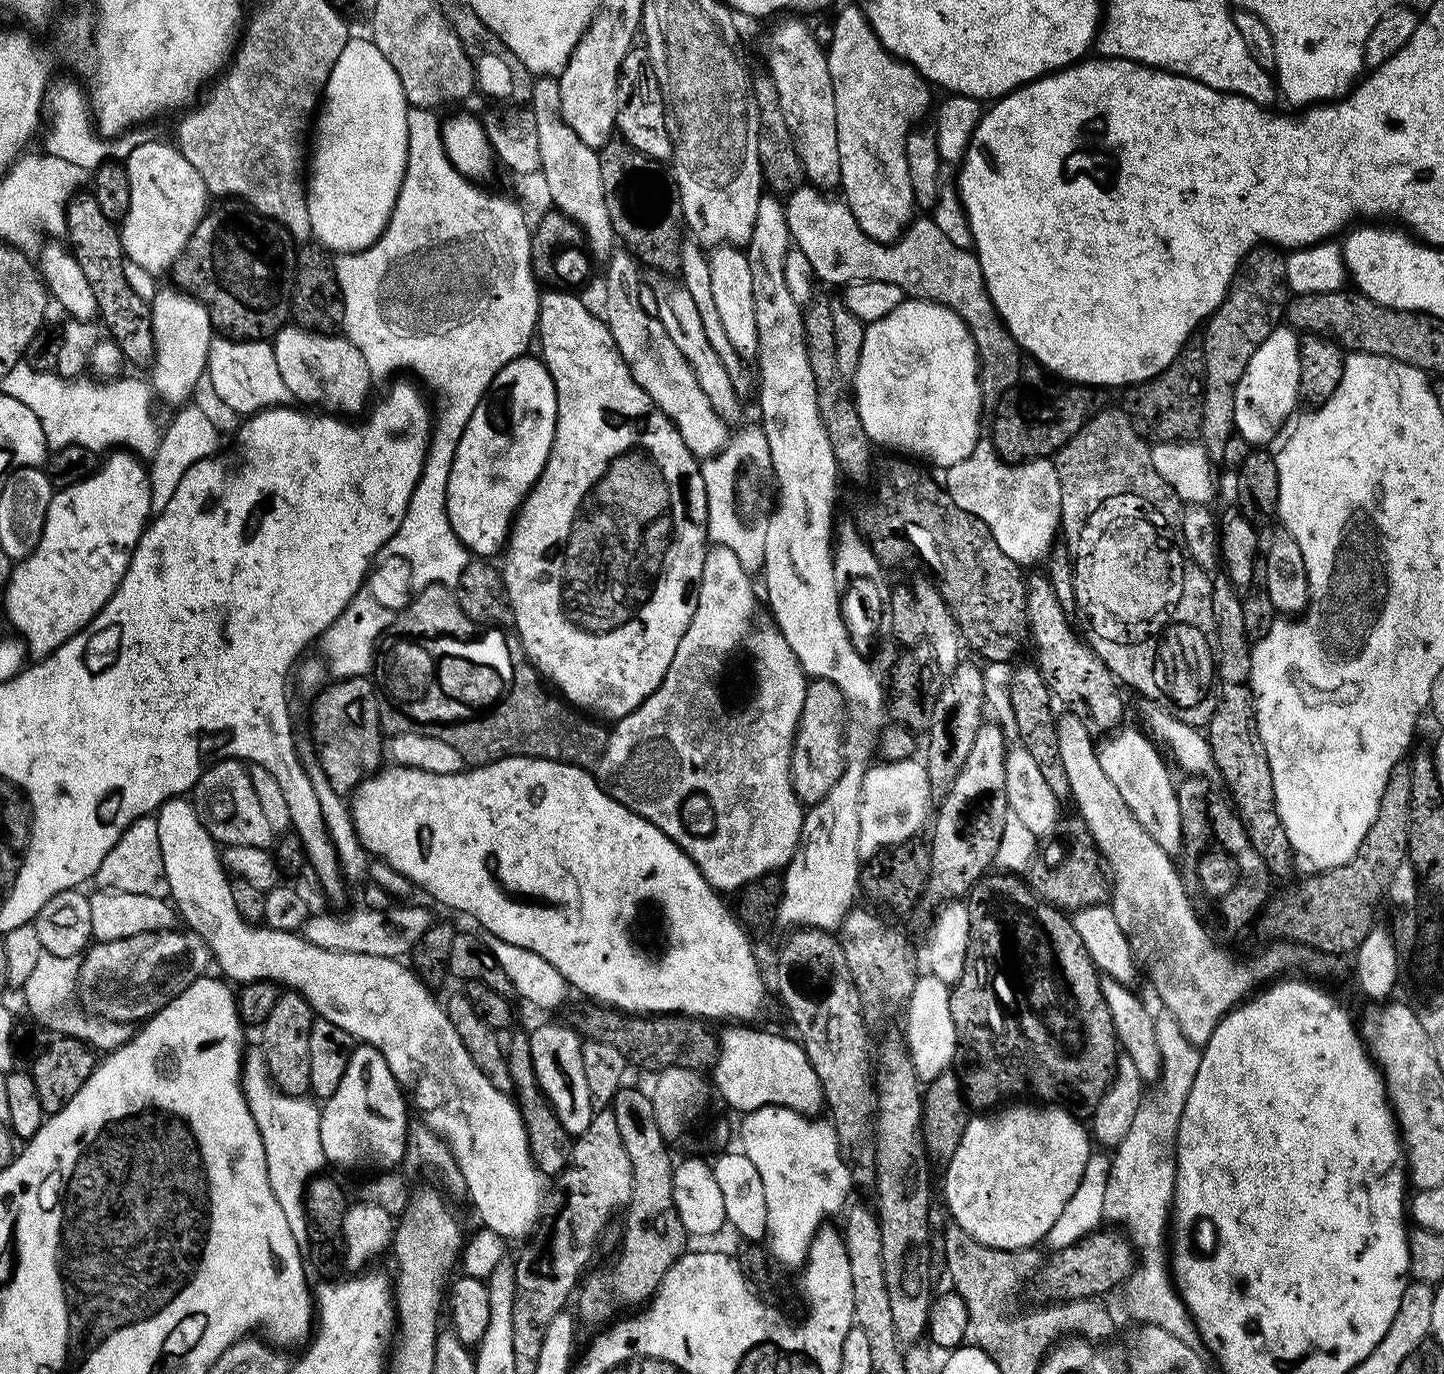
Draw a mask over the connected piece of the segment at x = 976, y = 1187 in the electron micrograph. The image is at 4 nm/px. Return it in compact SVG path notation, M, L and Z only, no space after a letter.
M1016 1104L1013 1108L1001 1107L991 1114L973 1115L962 1134L958 1150L954 1150L946 1162L944 1200L952 1215L949 1217L962 1226L970 1238L986 1246L994 1246L998 1250L1018 1250L1039 1245L1054 1222L1058 1221L1066 1202L1073 1197L1074 1190L1082 1181L1087 1160L1094 1153L1089 1129L1085 1125L1083 1128L1073 1113L1059 1106L1040 1107L1044 1108Z

